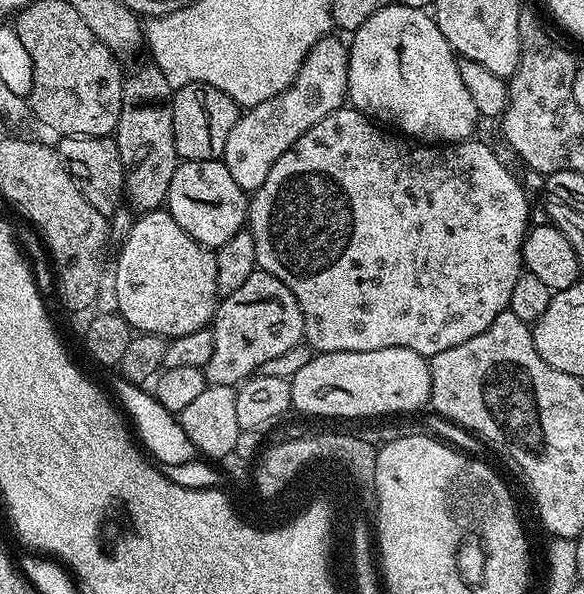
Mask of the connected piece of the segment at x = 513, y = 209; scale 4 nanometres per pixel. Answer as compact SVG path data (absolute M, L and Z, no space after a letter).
M342 106L327 114L323 122L311 126L311 130L299 137L286 150L283 158L271 166L271 174L267 174L263 186L259 186L249 200L247 231L255 238L258 269L279 278L279 282L283 282L283 286L295 294L303 310L303 340L312 346L314 353L406 348L431 358L435 354L443 354L443 350L451 350L451 346L463 346L463 342L471 342L471 338L475 338L475 334L483 334L483 330L487 330L487 326L491 326L499 314L509 311L511 293L515 291L515 282L519 282L523 271L523 242L531 227L530 197L522 181L517 181L509 173L508 166L483 141L477 139L470 138L458 144L440 146L410 142L378 126L357 108Z

